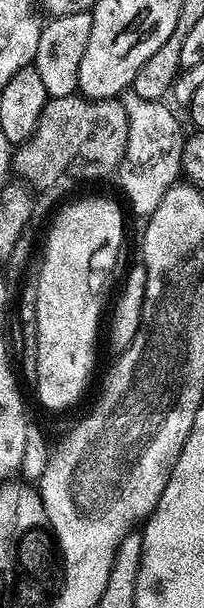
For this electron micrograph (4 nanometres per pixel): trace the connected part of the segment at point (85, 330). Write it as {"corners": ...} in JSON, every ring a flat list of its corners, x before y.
{"corners":[[81,197,70,205,62,204,52,214,53,226,49,229,49,238,45,241,45,258,41,261,41,273,36,274,39,283,39,303,37,304,37,401,45,409,69,409,85,393,89,385,89,376,93,373,93,364,97,361,97,328,101,325,101,308,105,305,105,288,109,285,109,276,121,257,121,244,125,241,125,217,121,209,109,197]]}

